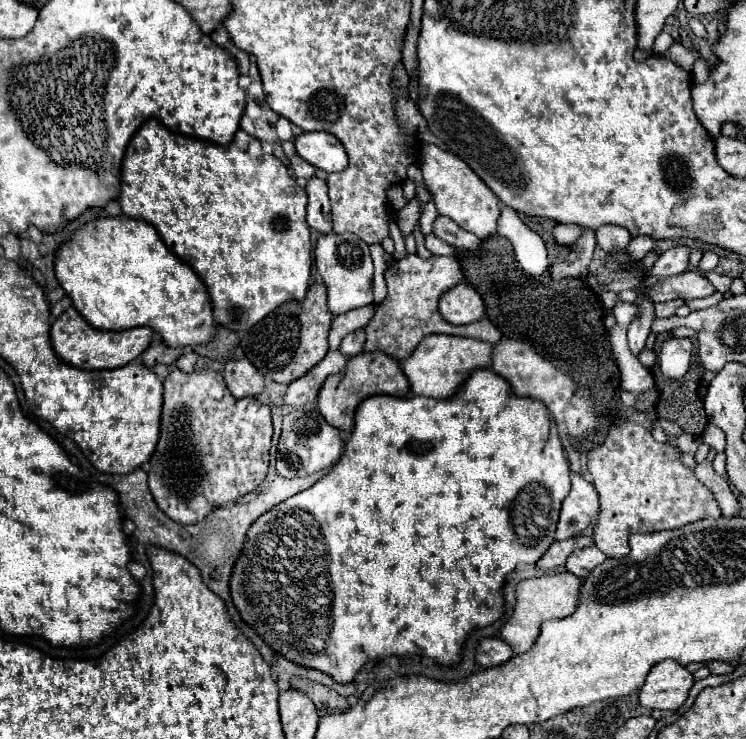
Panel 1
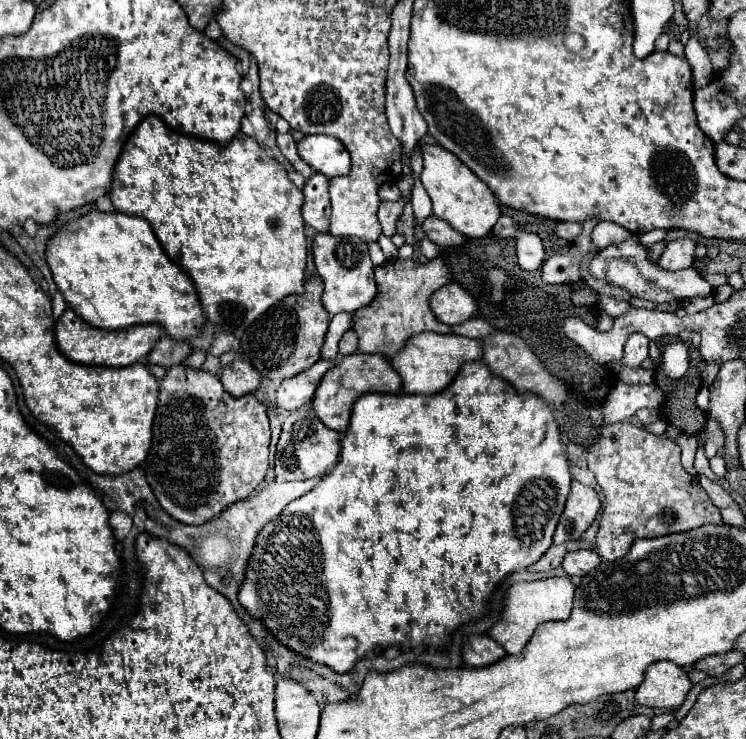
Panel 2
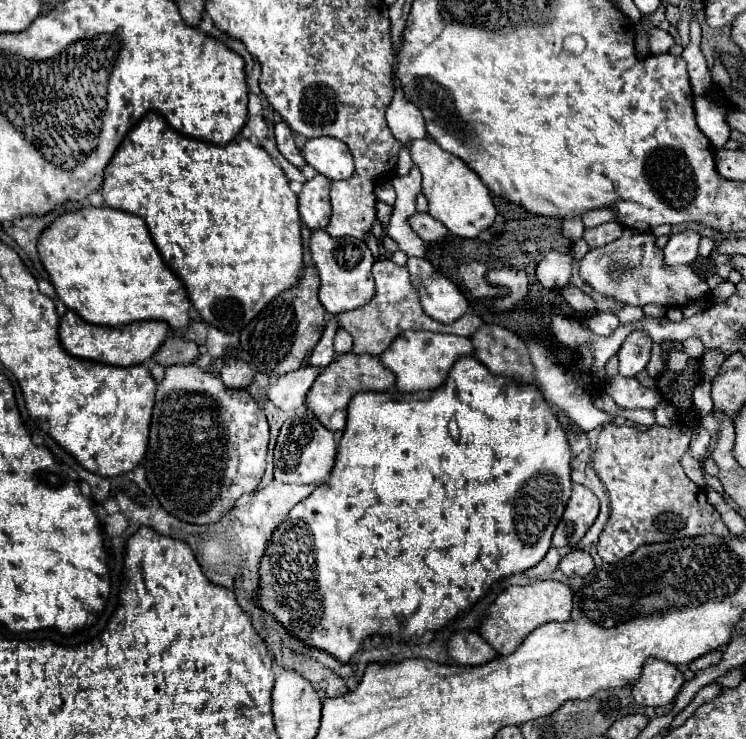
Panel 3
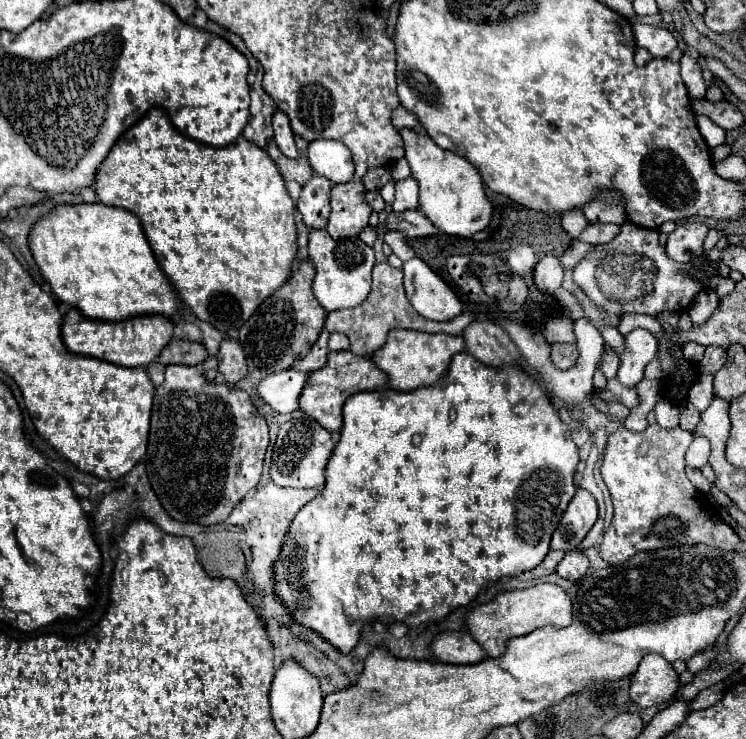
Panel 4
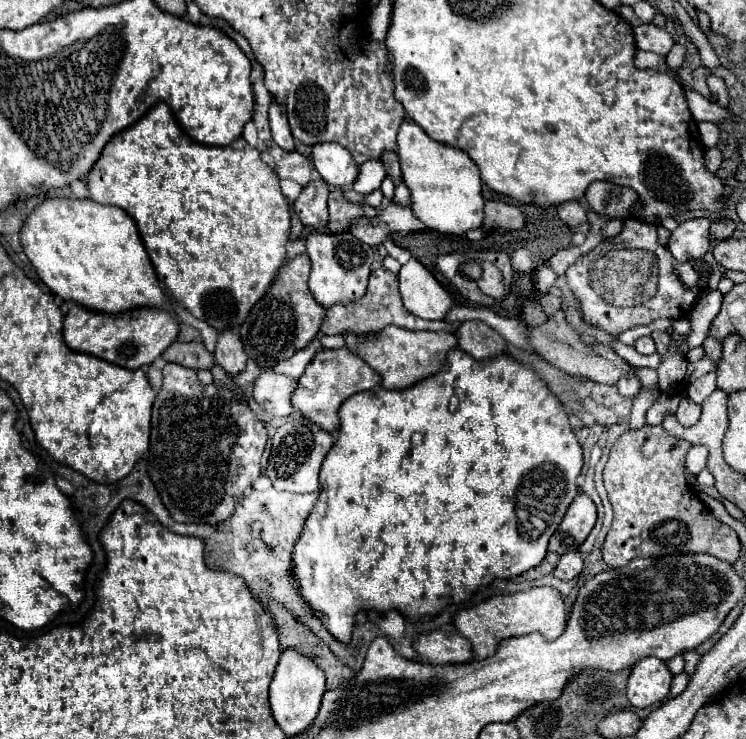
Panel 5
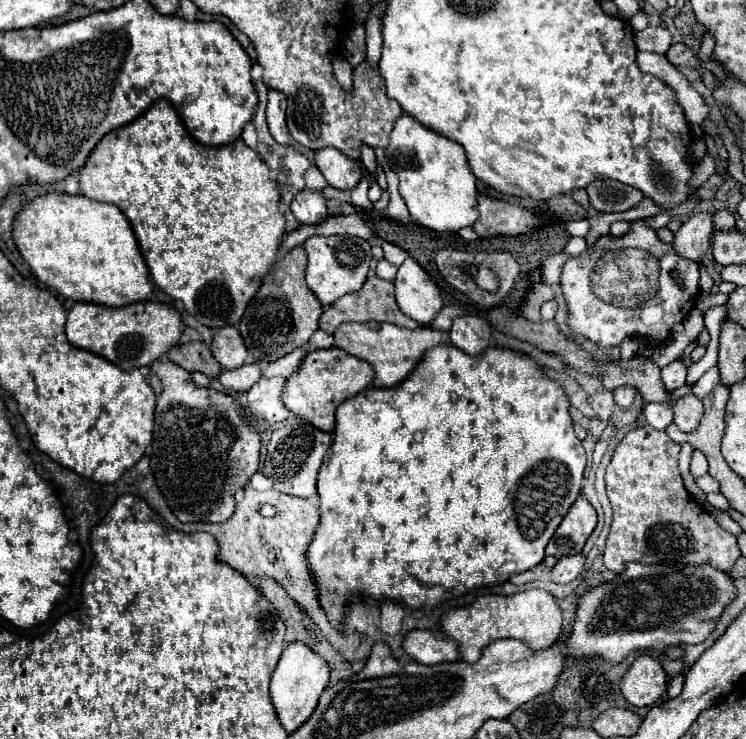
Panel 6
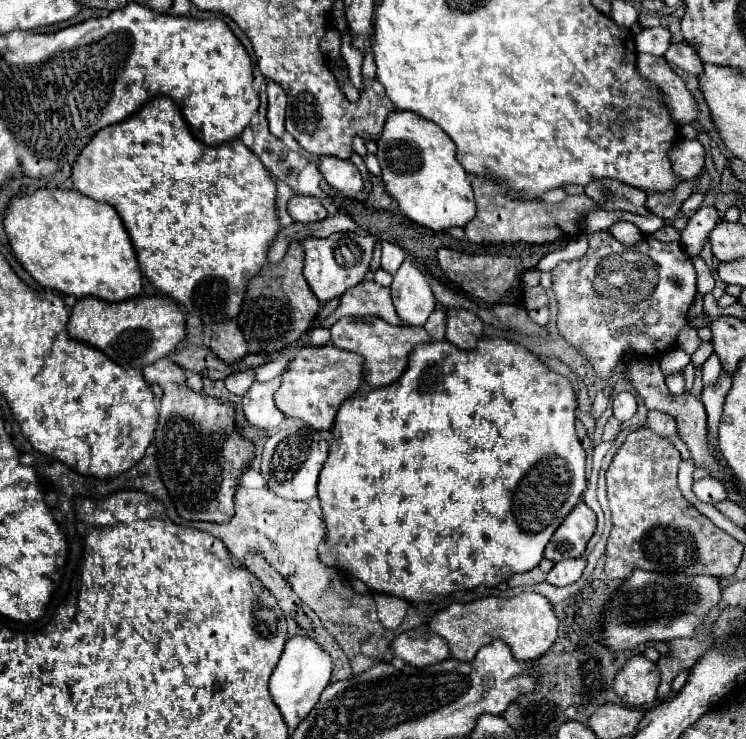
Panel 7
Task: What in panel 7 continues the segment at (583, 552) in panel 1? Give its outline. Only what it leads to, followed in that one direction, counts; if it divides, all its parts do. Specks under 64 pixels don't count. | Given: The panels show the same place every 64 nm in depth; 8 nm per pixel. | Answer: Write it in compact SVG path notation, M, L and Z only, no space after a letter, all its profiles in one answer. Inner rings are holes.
M568 558L568 560L560 560L554 564L554 568L548 572L546 582L554 584L554 586L568 586L572 582L576 582L582 572L586 568L586 560L580 558Z

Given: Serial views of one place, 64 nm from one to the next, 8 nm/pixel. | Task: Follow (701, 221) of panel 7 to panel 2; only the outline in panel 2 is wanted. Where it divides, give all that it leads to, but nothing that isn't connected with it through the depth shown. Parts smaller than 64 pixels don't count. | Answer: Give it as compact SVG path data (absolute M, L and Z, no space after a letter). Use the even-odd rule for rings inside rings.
M686 238L670 242L666 246L664 254L660 256L658 266L664 268L664 270L670 270L670 272L692 266L692 262L694 262L694 248L696 248L696 244L692 240L686 240Z

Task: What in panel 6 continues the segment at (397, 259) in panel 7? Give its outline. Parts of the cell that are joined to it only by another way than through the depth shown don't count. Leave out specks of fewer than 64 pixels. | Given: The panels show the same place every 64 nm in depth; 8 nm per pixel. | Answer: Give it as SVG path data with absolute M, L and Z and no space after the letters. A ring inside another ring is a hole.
M382 242L382 248L384 248L384 258L386 258L388 262L392 262L394 266L400 266L400 264L408 258L408 252L402 250L402 248L398 248L398 246L394 246L394 244Z

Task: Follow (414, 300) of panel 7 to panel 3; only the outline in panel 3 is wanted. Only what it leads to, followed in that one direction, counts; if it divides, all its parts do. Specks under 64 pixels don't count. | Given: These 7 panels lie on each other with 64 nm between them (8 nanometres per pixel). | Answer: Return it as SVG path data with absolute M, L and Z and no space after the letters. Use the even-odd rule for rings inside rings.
M410 258L408 270L414 286L420 290L424 310L438 322L450 324L468 312L468 300L454 282L436 274L428 258Z

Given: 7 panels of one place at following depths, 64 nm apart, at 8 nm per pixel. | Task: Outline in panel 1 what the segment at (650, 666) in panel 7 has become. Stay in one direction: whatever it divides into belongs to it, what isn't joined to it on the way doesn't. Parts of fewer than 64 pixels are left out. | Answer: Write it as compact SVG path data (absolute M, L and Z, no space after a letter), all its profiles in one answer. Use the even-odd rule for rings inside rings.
M662 660L658 662L656 666L652 666L652 670L648 672L648 678L646 678L646 684L640 688L640 704L646 706L646 708L656 708L656 710L678 710L684 700L688 698L688 692L694 684L694 676L682 666L678 664L676 660Z

